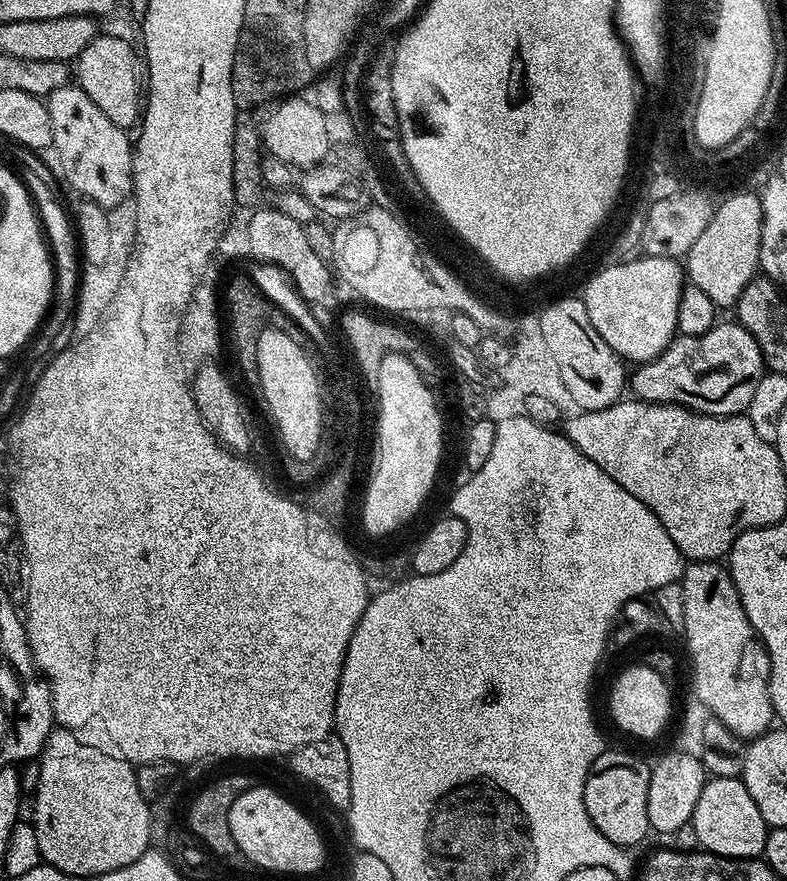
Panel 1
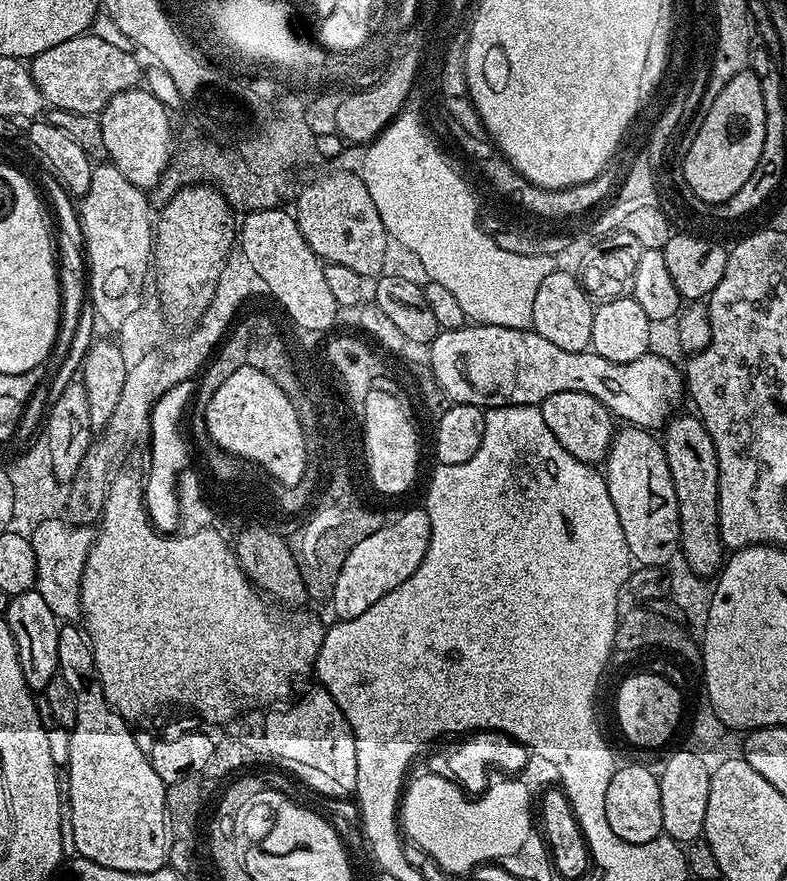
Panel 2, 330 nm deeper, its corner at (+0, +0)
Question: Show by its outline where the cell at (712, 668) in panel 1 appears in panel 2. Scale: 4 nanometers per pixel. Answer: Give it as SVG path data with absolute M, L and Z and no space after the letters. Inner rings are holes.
M695 414L677 415L668 421L662 432L670 478L674 478L674 494L678 494L680 519L680 552L689 567L697 574L715 573L721 567L726 549L720 540L718 518L718 458L714 442L706 426ZM664 435L664 436L663 436Z

